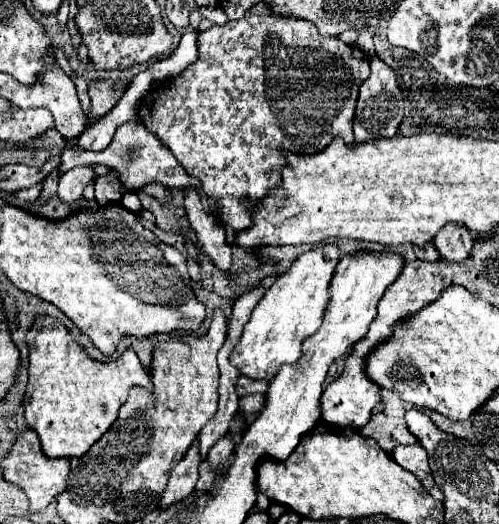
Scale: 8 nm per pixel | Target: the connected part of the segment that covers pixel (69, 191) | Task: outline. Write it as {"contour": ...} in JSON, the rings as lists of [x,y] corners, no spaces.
{"contour":[[[72,169],[66,175],[60,177],[58,183],[58,197],[62,199],[62,203],[74,203],[78,199],[82,199],[84,187],[94,181],[98,175],[94,173],[94,169]]]}

